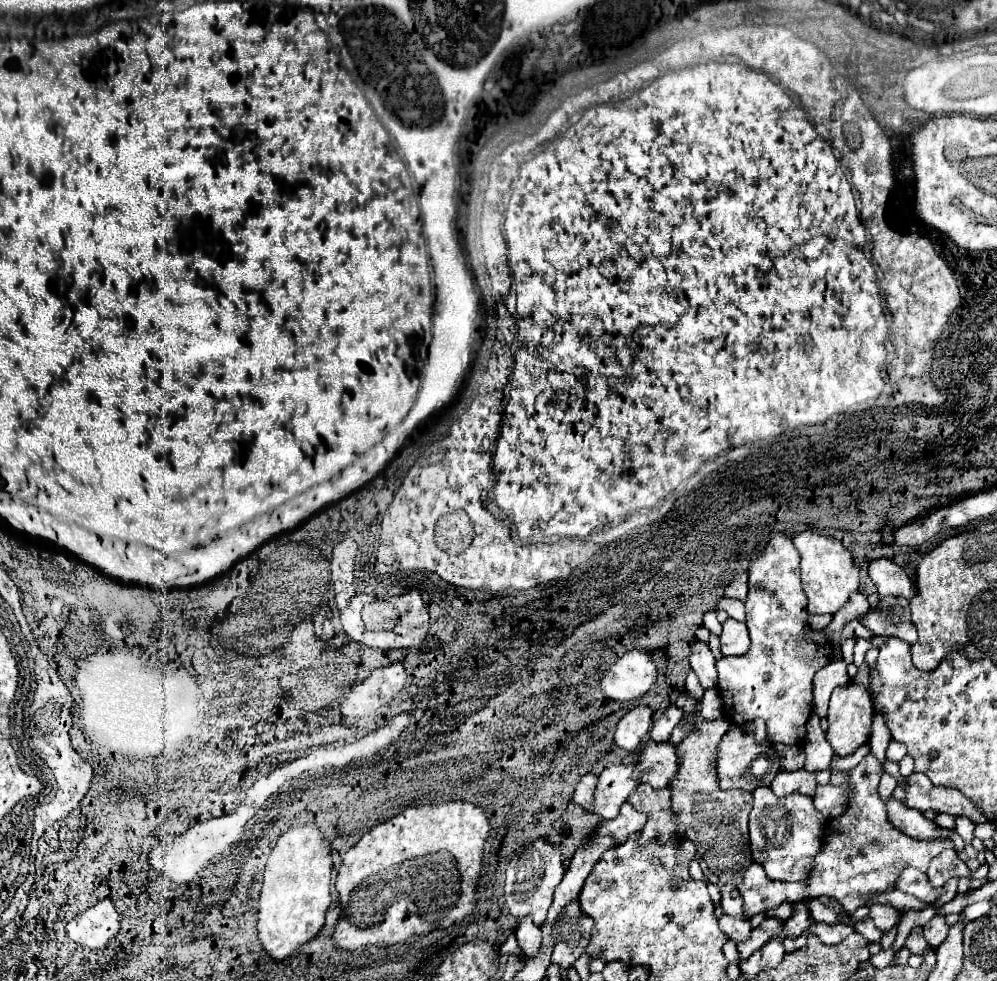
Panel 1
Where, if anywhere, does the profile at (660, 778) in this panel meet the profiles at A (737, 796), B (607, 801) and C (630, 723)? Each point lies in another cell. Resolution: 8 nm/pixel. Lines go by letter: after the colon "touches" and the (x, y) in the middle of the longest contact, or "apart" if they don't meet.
A: touches (678, 765)
B: touches (641, 770)
C: touches (641, 745)

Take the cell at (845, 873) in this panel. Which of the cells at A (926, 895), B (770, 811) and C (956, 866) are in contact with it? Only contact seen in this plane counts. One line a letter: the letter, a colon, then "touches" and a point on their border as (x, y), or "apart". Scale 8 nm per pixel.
A: touches (907, 867)
B: touches (810, 868)
C: touches (936, 856)

